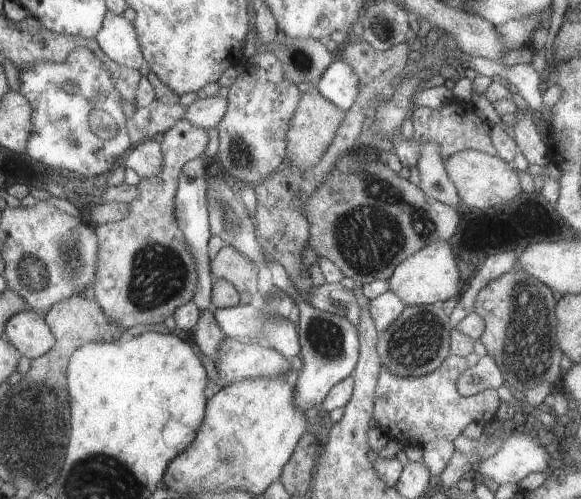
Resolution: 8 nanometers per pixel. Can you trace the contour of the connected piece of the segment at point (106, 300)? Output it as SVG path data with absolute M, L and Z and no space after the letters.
M181 119L172 129L166 130L158 138L162 148L162 170L152 178L140 178L138 184L138 198L128 205L128 214L124 220L108 224L100 224L98 232L98 266L96 278L92 282L95 302L103 308L104 314L111 320L111 324L127 332L129 328L138 325L160 324L173 316L175 311L186 302L192 301L194 288L198 282L198 272L194 264L194 256L186 244L186 238L176 222L175 197L179 178L183 175L186 162L205 155L209 144L208 130L194 126L188 120Z

